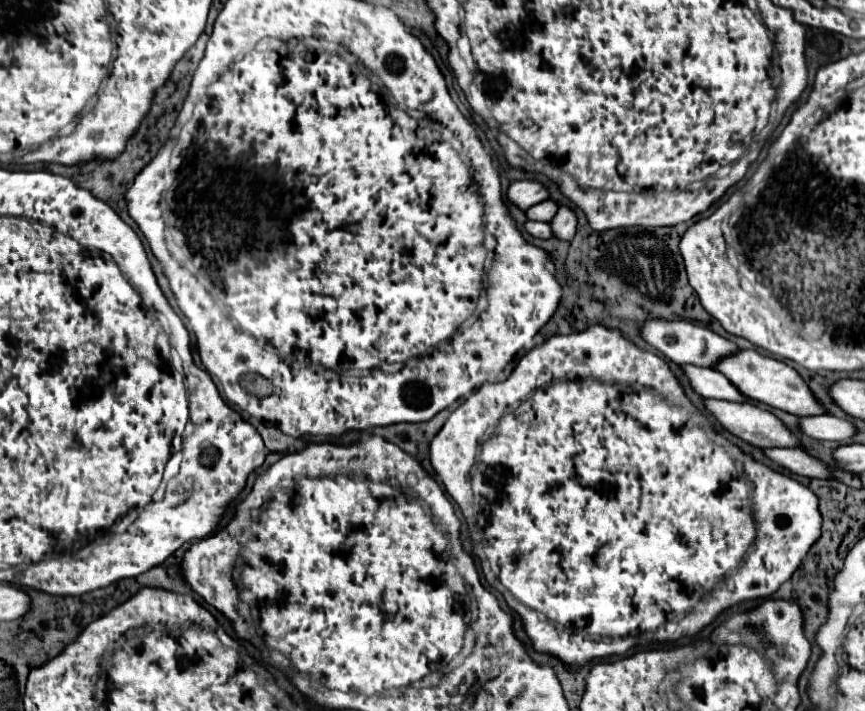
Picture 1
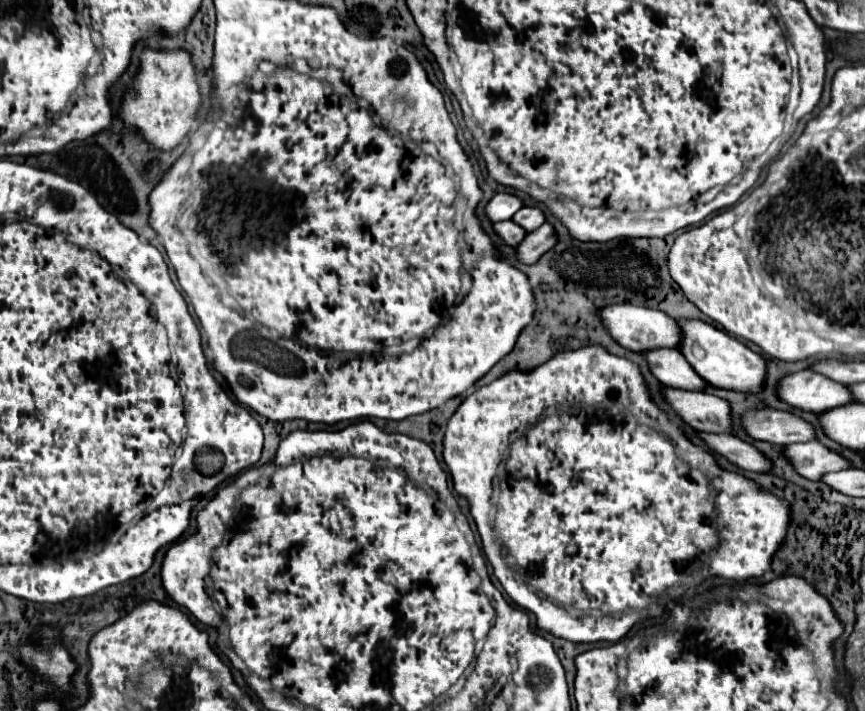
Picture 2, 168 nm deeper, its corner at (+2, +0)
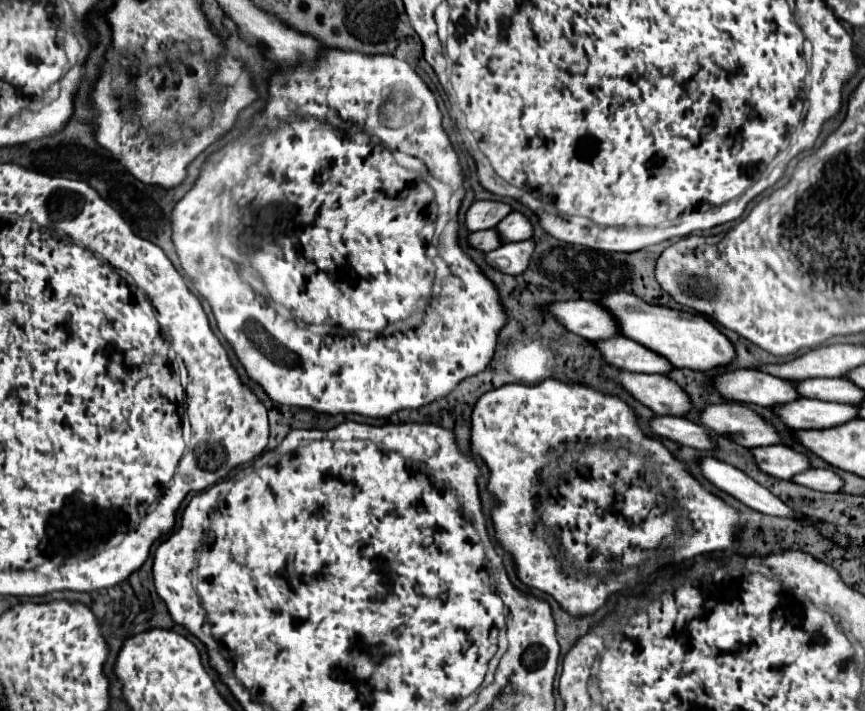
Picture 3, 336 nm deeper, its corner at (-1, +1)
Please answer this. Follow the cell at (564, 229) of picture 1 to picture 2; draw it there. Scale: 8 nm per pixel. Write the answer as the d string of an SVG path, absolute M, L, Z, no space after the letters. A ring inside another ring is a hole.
M543 223L537 231L529 233L525 237L525 241L517 247L519 261L523 261L523 263L535 263L545 251L553 249L553 243L557 243L557 233L555 233L553 225Z

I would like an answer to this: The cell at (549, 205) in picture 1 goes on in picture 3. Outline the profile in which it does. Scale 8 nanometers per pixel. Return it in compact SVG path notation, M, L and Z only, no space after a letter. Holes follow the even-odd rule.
M510 212L496 224L496 232L500 232L500 242L522 242L532 238L532 224L520 212Z

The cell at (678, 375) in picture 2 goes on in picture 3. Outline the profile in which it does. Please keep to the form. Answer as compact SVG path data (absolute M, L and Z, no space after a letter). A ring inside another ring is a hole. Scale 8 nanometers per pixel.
M626 336L590 342L590 344L596 346L596 350L600 350L600 358L604 358L604 362L628 372L666 374L672 370L672 364L666 358L654 354L652 350L644 348L634 340L628 340Z

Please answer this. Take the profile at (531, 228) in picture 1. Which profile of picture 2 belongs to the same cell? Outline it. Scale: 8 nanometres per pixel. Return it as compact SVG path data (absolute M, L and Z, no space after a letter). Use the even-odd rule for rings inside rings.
M511 219L495 223L495 231L505 239L505 243L509 243L513 247L517 247L527 235L527 231L523 227L517 227L517 223L513 223Z

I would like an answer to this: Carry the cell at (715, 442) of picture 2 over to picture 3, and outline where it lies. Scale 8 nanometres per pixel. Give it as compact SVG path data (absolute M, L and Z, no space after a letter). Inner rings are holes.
M652 416L648 426L658 438L666 438L666 440L678 442L682 446L692 446L698 450L712 450L714 448L710 434L702 426L698 426L696 422L690 422L686 418Z

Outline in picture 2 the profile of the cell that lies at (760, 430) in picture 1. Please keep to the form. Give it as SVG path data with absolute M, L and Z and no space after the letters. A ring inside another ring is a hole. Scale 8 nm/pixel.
M665 387L665 399L669 405L697 431L705 433L731 433L731 405L729 401L703 393Z

